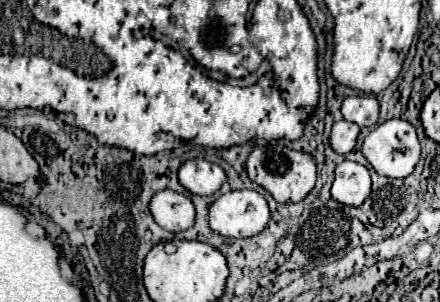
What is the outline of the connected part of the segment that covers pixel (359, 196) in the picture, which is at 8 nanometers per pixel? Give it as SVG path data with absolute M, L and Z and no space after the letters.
M341 162L335 168L331 196L345 206L361 206L371 194L371 176L363 164Z

